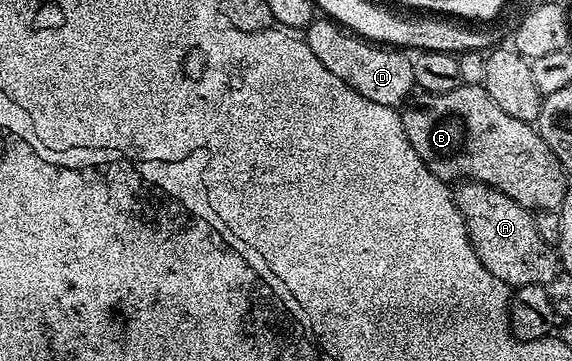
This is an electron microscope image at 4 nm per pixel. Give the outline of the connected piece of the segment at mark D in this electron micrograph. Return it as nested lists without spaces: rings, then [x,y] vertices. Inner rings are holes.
[[[325,16],[319,17],[306,27],[304,41],[308,48],[312,48],[316,60],[320,60],[320,64],[324,64],[324,68],[328,68],[332,76],[340,76],[340,80],[344,80],[348,88],[360,92],[364,100],[398,108],[415,93],[412,58],[401,49],[387,48],[365,38],[359,38]]]

